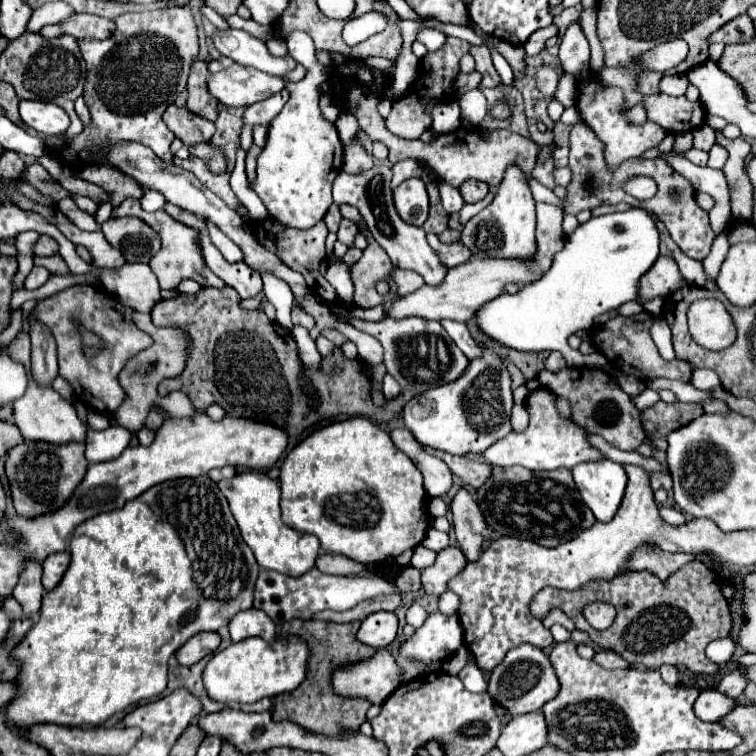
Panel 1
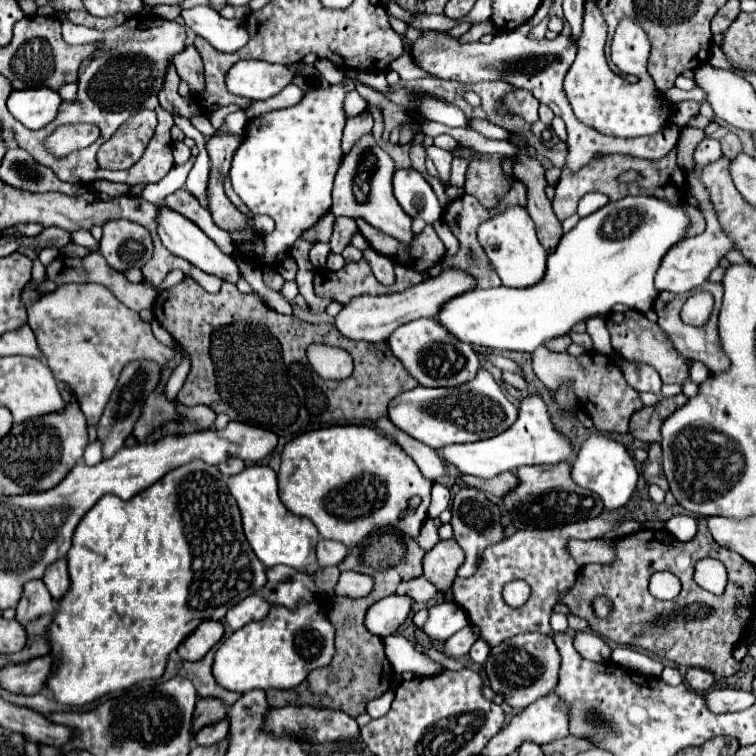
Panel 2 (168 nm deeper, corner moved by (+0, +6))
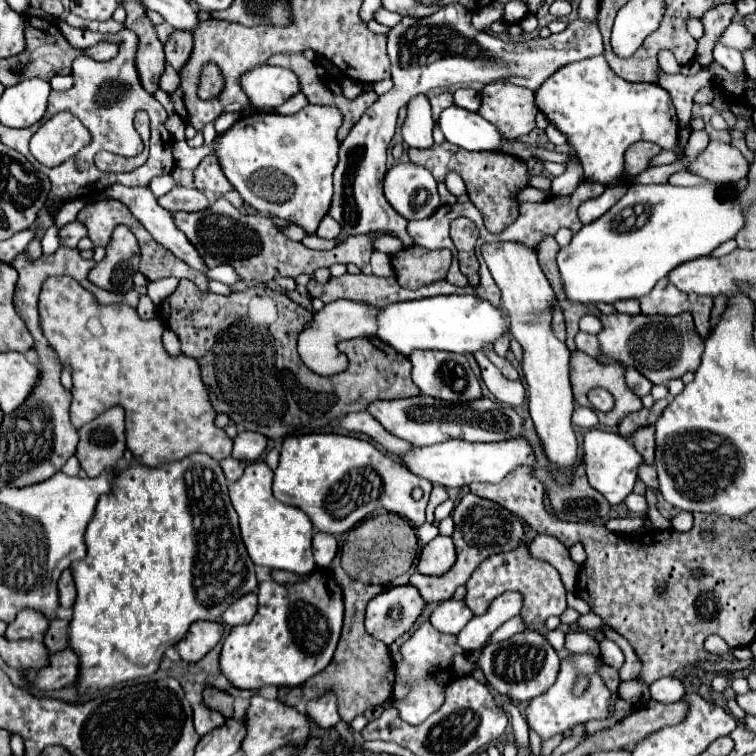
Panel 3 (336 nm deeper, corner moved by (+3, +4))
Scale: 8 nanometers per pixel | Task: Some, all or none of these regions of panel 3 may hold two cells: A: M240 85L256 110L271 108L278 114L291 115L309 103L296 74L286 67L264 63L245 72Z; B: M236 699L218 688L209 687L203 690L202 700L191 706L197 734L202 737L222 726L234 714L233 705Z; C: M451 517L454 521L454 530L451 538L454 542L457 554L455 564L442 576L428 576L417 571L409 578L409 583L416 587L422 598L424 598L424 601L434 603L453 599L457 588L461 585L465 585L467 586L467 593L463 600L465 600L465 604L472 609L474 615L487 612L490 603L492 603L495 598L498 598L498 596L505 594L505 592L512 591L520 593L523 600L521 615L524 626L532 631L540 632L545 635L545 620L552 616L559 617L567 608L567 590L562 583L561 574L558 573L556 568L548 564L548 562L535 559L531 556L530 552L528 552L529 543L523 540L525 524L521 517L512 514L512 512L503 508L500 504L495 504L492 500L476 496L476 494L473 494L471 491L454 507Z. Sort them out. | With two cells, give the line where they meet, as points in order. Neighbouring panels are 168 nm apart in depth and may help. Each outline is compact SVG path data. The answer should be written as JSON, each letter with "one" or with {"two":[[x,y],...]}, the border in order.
{"A":{"two":[[301,91],[295,93],[275,109]]},"B":{"two":[[202,700],[209,707],[216,709],[226,719]]},"C":{"two":[[523,540],[514,549],[489,555],[472,572],[465,585]]}}

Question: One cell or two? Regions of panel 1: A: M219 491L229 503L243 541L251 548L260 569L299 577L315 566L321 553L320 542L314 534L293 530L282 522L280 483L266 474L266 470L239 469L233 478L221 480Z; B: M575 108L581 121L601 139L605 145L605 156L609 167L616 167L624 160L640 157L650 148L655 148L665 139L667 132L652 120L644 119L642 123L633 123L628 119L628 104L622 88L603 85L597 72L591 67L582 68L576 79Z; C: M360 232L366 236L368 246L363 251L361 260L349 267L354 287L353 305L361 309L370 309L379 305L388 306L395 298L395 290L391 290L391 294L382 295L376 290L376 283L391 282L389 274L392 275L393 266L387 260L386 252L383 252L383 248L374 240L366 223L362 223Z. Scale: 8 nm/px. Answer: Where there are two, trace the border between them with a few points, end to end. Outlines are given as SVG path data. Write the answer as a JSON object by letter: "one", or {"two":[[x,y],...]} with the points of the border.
{"A":"one","B":"one","C":"one"}

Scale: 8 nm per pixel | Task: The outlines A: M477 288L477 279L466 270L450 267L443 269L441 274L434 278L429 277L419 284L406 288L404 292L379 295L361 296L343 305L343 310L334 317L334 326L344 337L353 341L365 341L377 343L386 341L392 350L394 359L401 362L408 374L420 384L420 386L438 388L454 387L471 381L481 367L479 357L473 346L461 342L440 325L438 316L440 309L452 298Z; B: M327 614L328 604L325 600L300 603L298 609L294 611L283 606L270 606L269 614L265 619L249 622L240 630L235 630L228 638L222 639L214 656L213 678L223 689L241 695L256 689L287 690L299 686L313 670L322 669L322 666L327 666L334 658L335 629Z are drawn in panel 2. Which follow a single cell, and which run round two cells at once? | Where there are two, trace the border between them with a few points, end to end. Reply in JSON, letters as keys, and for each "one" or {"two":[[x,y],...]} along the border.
{"A":{"two":[[437,317],[418,317],[407,321],[400,325],[386,341]]},"B":"one"}

